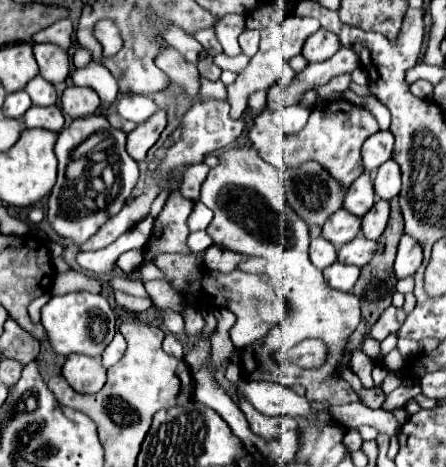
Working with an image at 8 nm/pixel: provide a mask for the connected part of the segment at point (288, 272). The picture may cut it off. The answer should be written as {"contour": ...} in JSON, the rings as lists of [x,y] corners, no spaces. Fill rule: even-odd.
{"contour":[[[234,148],[220,156],[220,164],[212,168],[202,184],[200,202],[214,212],[214,220],[206,228],[214,244],[248,258],[264,258],[264,276],[288,304],[288,316],[276,324],[262,340],[254,342],[256,366],[264,372],[246,372],[250,380],[274,380],[284,386],[302,384],[306,398],[312,402],[350,404],[360,400],[348,382],[340,380],[340,364],[344,362],[344,346],[348,336],[360,322],[360,298],[352,292],[328,288],[322,272],[308,258],[308,224],[286,204],[284,186],[274,170],[254,148]],[[318,338],[328,344],[328,362],[320,368],[296,368],[296,364],[280,366],[272,358],[280,348],[294,348],[300,340]]]}

